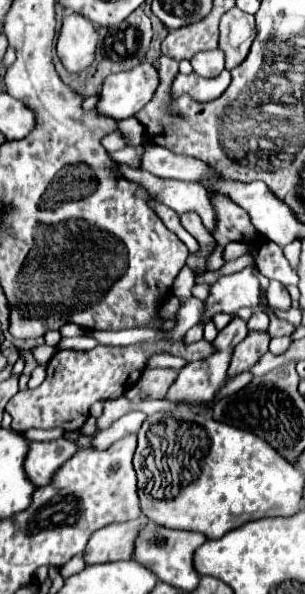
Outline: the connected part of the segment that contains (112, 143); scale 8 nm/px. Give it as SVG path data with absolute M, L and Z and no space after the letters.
M114 131L114 133L106 135L106 137L102 139L102 145L104 145L108 151L118 151L118 149L128 147L128 143L126 143L126 139L122 137L120 131Z

